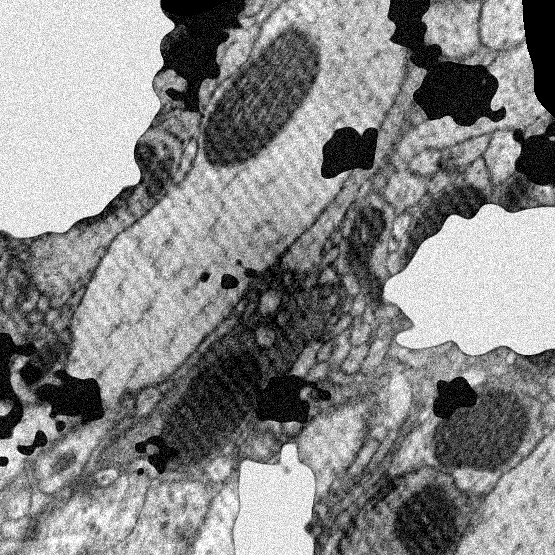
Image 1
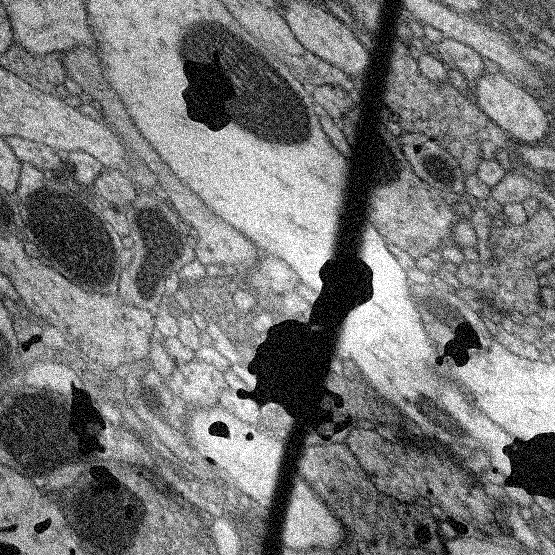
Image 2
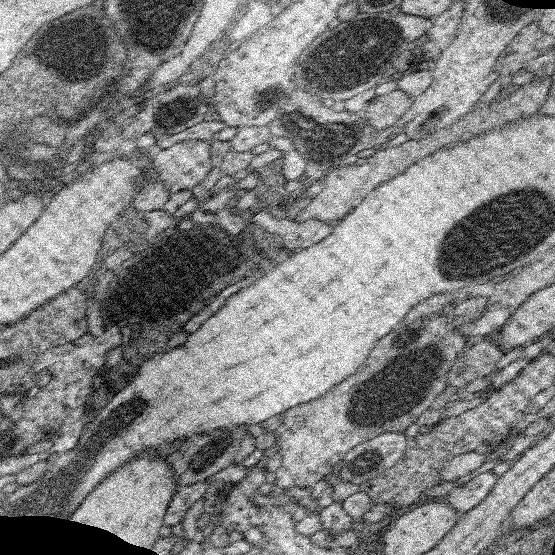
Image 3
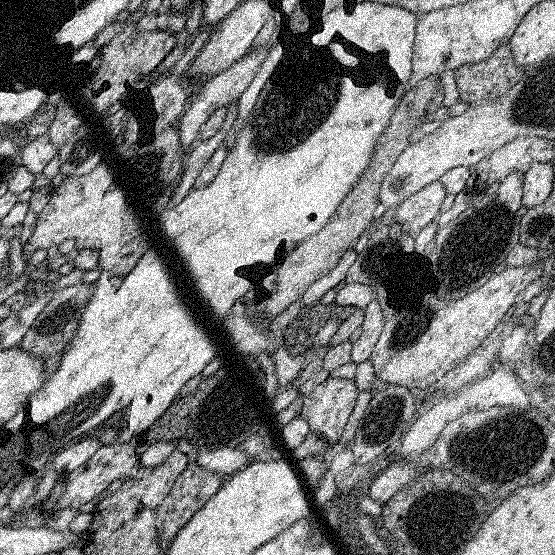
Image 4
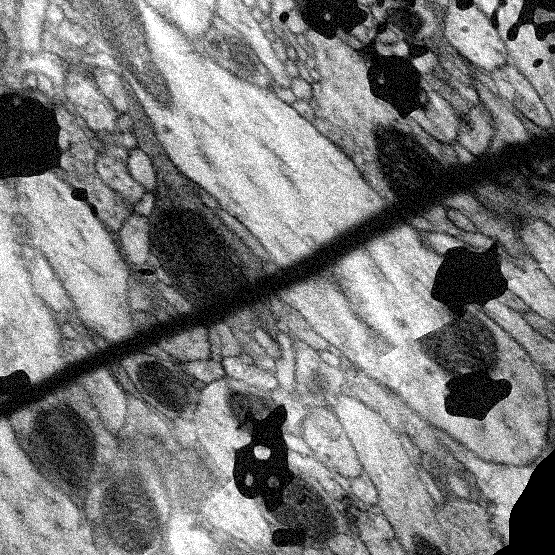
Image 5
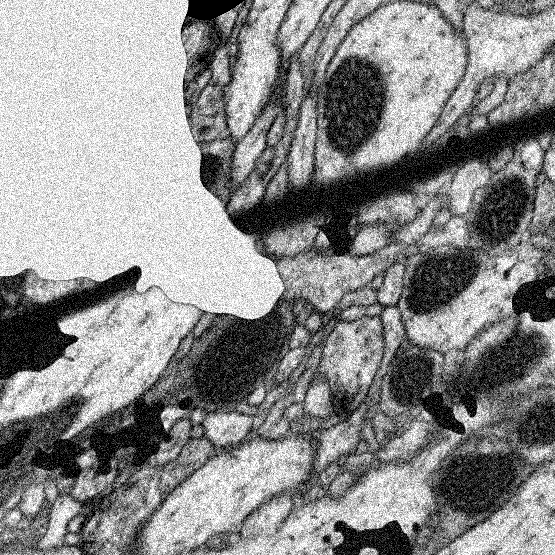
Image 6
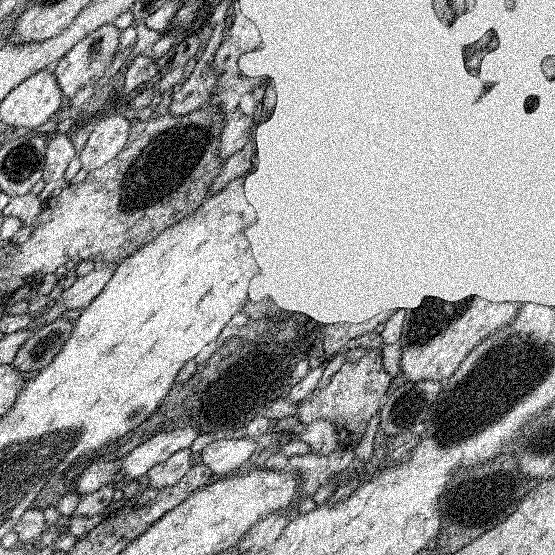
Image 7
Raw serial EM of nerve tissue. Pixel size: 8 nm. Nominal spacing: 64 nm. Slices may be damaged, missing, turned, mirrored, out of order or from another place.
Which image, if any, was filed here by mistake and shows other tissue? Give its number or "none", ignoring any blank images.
none

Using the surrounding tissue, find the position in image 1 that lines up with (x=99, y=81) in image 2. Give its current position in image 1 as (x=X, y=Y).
(x=399, y=85)

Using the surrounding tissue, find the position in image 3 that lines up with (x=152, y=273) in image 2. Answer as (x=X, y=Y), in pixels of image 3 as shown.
(x=302, y=130)

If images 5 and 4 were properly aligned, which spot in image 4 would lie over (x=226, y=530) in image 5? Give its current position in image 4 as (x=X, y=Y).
(x=498, y=318)

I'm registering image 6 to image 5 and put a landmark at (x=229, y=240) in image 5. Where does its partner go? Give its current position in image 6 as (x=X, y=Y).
(x=216, y=330)

